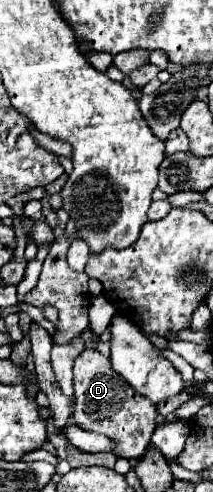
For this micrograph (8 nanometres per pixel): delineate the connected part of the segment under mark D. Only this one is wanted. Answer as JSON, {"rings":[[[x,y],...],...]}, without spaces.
{"rings":[[[83,349],[73,365],[75,375],[75,405],[73,405],[73,421],[85,429],[103,433],[105,437],[115,441],[115,449],[111,451],[115,457],[123,459],[139,459],[151,443],[151,435],[157,427],[157,407],[141,397],[127,381],[121,381],[117,373],[113,373],[109,359],[101,355],[97,349]]]}

